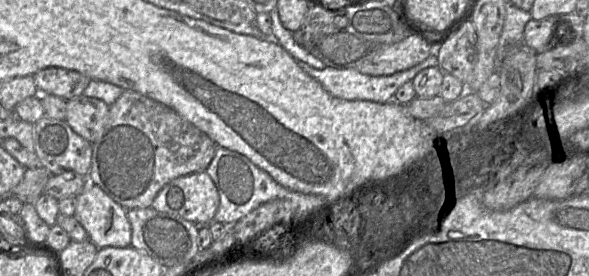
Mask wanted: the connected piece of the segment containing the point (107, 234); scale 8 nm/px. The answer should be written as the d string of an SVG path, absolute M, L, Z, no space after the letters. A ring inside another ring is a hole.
M88 179L76 199L74 217L98 249L130 246L131 225L121 205Z

